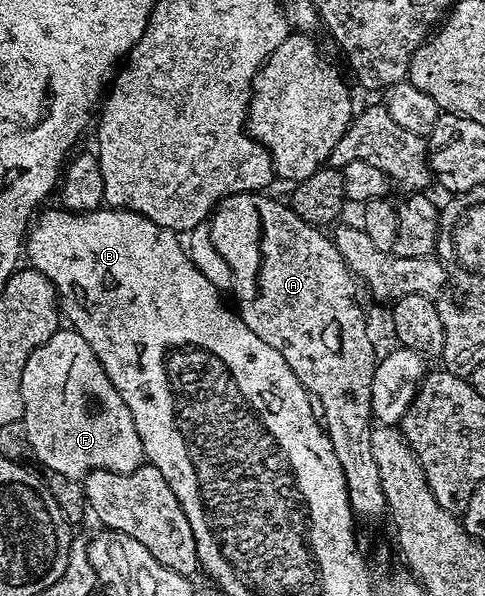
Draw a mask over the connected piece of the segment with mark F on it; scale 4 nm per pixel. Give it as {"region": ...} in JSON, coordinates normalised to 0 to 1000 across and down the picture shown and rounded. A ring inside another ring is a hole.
{"region":[[[126,550],[95,570],[70,591],[62,591],[62,604],[54,604],[54,617],[45,617],[45,703],[58,733],[58,753],[78,773],[91,780],[93,790],[128,792],[138,802],[171,804],[188,789],[225,789],[245,795],[266,795],[299,780],[301,770],[293,738],[285,732],[285,718],[276,718],[276,698],[268,698],[268,685],[260,685],[260,671],[243,664],[243,651],[214,622],[214,612],[186,584],[169,564],[146,550]]]}

